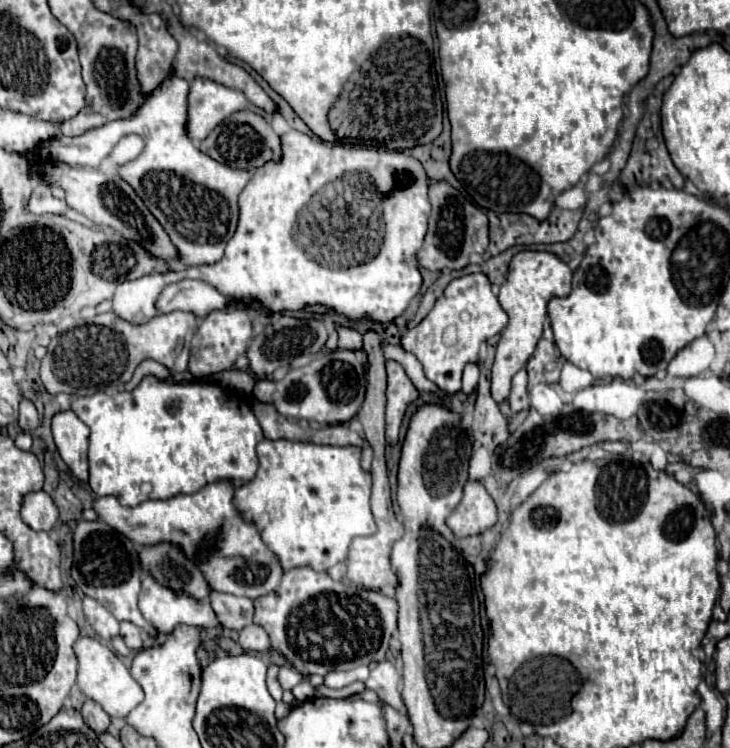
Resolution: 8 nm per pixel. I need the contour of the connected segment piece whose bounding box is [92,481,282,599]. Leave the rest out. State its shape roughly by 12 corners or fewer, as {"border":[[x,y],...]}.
{"border":[[234,487],[124,507],[104,523],[180,545],[214,591],[258,599],[282,567],[240,519]]}

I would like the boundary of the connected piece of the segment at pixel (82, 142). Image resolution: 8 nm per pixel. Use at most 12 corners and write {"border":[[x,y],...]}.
{"border":[[172,75],[134,117],[38,145],[98,167],[144,139],[120,177],[186,265],[222,259],[250,173],[186,135],[190,83]]}

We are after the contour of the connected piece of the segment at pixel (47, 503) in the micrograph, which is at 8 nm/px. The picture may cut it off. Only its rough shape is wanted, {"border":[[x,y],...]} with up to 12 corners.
{"border":[[48,493],[22,499],[20,515],[30,529],[50,531],[58,507]]}

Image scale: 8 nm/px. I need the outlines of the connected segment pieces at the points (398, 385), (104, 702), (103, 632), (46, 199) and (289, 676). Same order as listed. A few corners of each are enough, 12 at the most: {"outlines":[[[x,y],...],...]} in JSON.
{"outlines":[[[386,361],[388,443],[398,441],[404,411],[418,399],[400,363]],[[80,637],[80,691],[110,717],[144,697],[124,663],[100,641]],[[84,597],[88,623],[110,641],[120,631],[116,619],[96,599]],[[46,183],[34,187],[28,209],[36,215],[68,211]],[[280,667],[278,681],[284,691],[290,691],[304,675],[294,667]]]}

